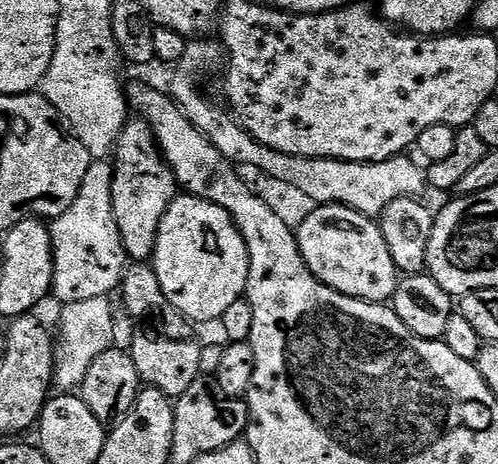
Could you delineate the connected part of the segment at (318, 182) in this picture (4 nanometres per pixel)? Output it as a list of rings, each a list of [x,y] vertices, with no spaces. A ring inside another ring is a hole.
[[[192,40],[187,43],[185,48],[185,56],[178,63],[180,71],[176,73],[173,80],[171,93],[178,96],[181,110],[185,116],[200,129],[210,140],[210,144],[214,144],[214,148],[218,148],[218,152],[222,152],[222,156],[226,156],[226,160],[237,168],[245,168],[244,166],[253,166],[256,170],[261,170],[264,174],[269,174],[276,182],[285,182],[288,186],[293,186],[300,194],[305,194],[312,201],[312,204],[321,206],[348,206],[351,210],[356,210],[360,214],[369,216],[379,216],[384,213],[384,209],[390,204],[394,204],[394,200],[399,198],[411,198],[413,196],[423,195],[426,190],[426,174],[422,169],[419,161],[411,162],[408,156],[397,156],[395,158],[387,158],[381,162],[344,162],[340,158],[299,158],[298,156],[290,156],[283,154],[277,150],[272,150],[266,144],[262,144],[258,140],[254,140],[254,136],[250,136],[250,132],[227,109],[219,110],[212,102],[207,102],[198,91],[192,87],[192,74],[188,70],[208,70],[211,66],[216,66],[225,61],[226,51],[219,41],[200,42],[204,40]]]

